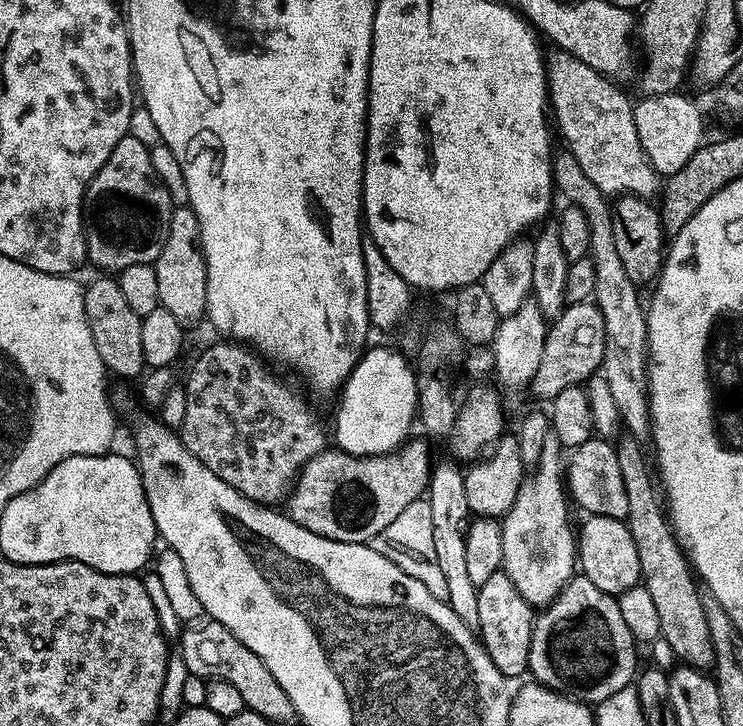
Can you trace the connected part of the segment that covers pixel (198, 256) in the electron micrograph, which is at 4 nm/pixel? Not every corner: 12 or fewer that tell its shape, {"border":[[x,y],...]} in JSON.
{"border":[[173,207],[155,260],[160,307],[204,324],[206,258],[198,218]]}

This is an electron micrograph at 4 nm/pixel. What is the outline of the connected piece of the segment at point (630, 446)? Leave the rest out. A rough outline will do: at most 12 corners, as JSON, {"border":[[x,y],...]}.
{"border":[[614,445],[660,640],[681,665],[714,665],[694,569],[668,523],[649,457]]}

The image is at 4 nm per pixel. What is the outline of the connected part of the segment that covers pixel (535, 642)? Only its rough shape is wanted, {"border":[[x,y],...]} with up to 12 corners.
{"border":[[576,574],[532,626],[535,683],[589,706],[633,683],[617,597]]}

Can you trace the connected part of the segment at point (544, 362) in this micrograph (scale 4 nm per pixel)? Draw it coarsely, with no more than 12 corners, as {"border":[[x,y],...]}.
{"border":[[596,303],[549,325],[530,391],[550,402],[597,373],[605,326]]}

